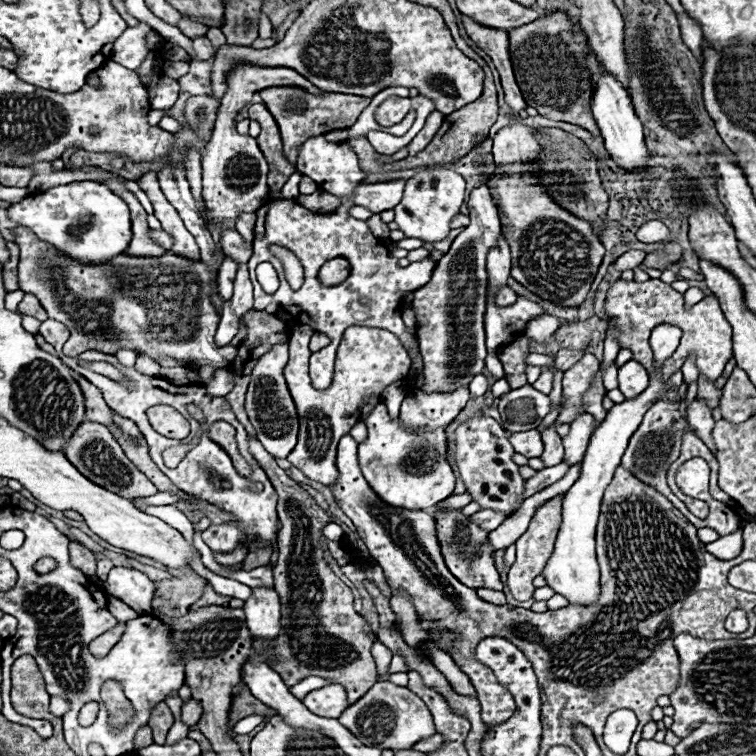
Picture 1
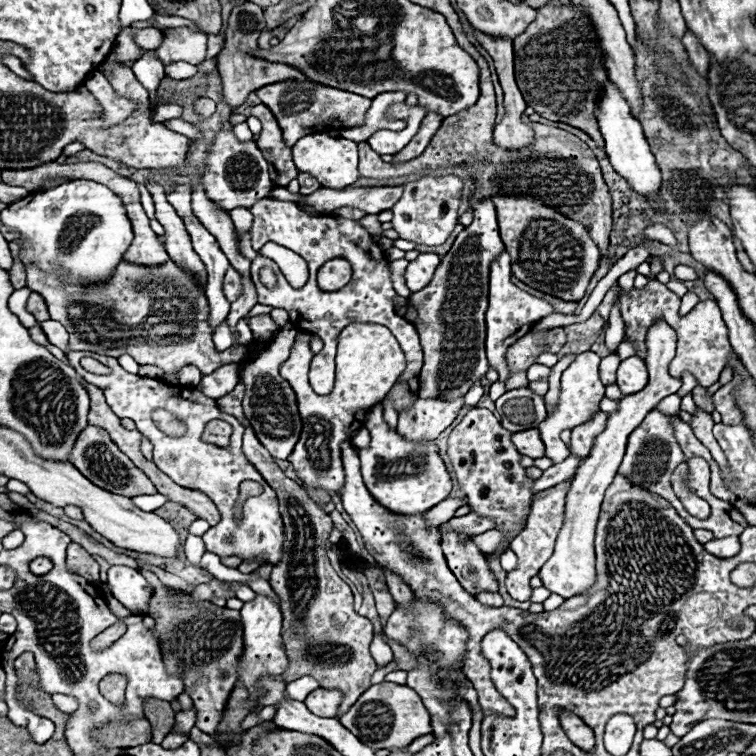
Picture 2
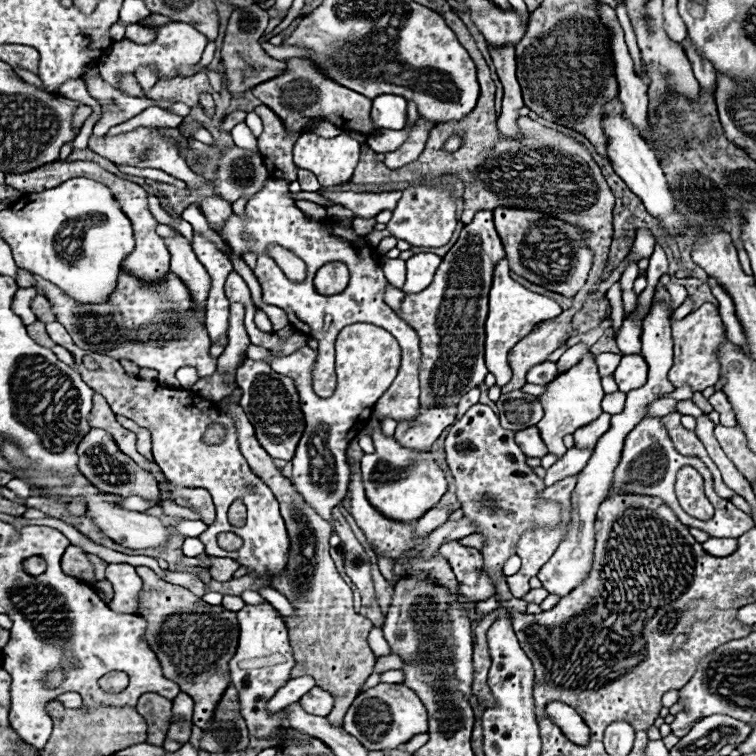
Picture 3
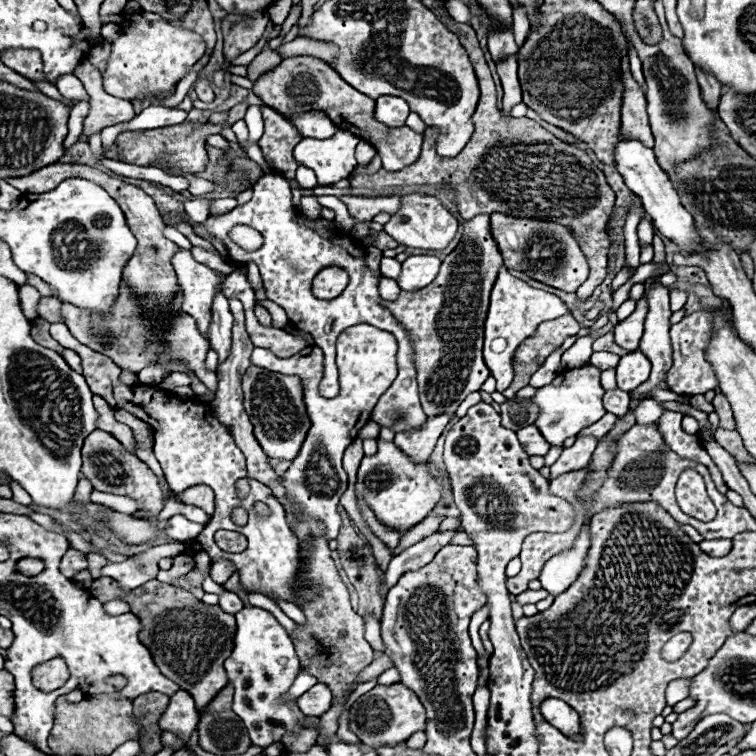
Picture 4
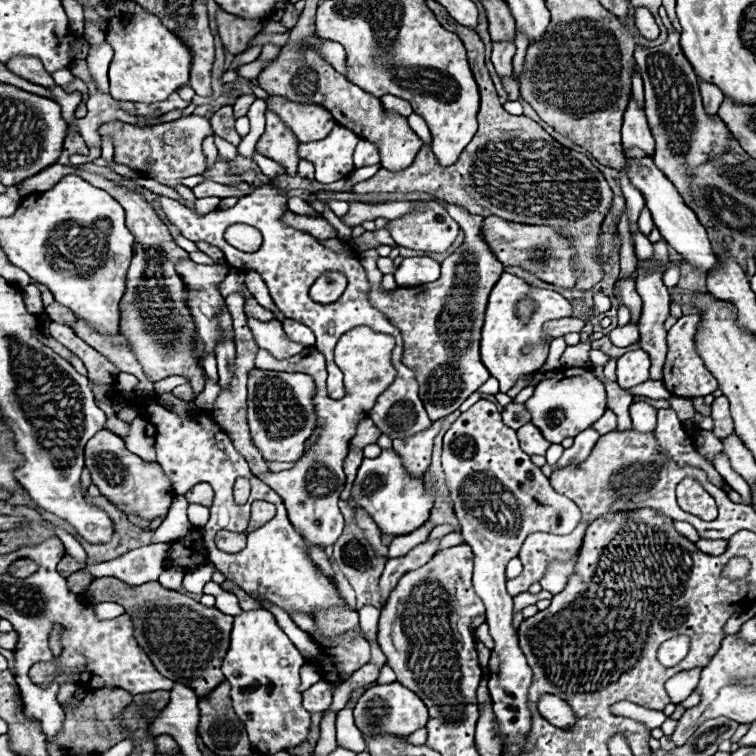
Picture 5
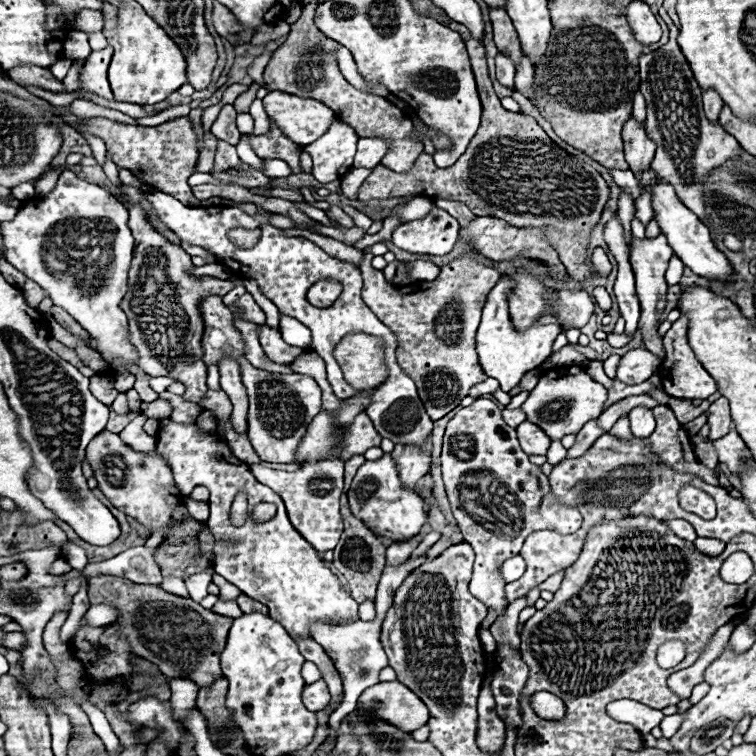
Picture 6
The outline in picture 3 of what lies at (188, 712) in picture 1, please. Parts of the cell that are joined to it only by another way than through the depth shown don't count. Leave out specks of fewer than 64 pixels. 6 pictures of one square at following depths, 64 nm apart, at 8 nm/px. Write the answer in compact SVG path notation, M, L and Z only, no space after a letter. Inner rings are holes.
M177 721L175 724L171 724L168 730L168 738L174 738L174 740L180 742L181 745L188 742L191 735L192 726L184 724L182 721Z

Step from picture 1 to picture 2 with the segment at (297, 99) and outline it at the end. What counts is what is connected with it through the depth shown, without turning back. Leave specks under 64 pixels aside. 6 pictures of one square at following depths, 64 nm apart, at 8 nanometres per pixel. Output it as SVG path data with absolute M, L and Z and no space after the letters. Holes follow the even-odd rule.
M286 80L280 84L268 84L260 90L256 90L256 96L262 100L264 106L268 106L272 110L272 114L276 116L280 128L282 128L282 136L284 142L292 148L302 136L314 134L314 132L322 132L322 130L340 130L340 128L352 128L362 124L364 120L364 112L368 110L370 98L352 94L352 92L344 92L338 88L328 88L322 84L312 84L310 80L298 82L298 80Z

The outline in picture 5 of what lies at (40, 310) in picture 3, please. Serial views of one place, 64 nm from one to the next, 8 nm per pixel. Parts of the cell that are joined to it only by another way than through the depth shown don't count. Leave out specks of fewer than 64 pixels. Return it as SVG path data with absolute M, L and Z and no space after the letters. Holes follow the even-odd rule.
M52 302L50 308L44 308L44 312L52 322L60 322L60 324L68 324L68 326L72 326L72 322L74 322L74 316L70 314L70 310L58 302Z

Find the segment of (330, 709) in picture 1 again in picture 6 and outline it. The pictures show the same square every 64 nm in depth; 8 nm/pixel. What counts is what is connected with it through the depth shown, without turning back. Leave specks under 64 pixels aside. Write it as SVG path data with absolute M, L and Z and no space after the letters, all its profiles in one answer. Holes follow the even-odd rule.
M318 680L314 684L308 684L302 692L302 700L304 700L304 706L310 708L312 712L324 710L330 704L330 692L328 692L326 682Z

